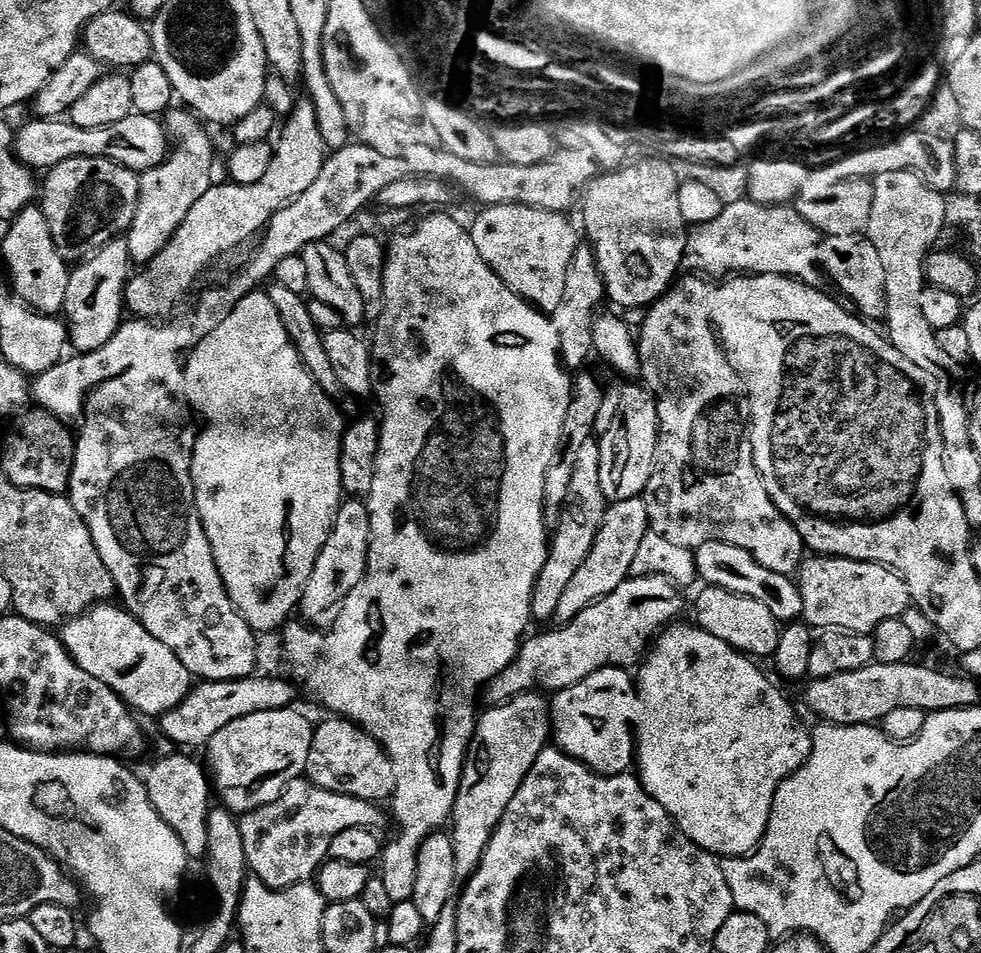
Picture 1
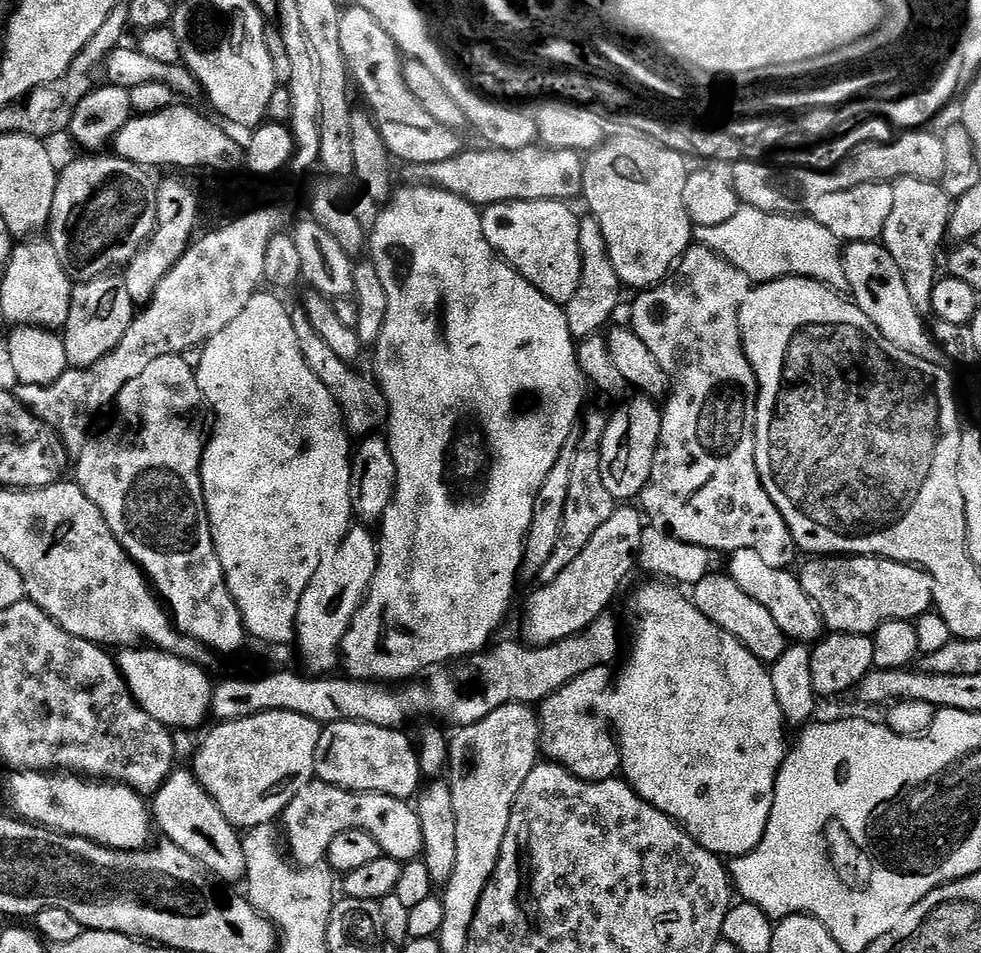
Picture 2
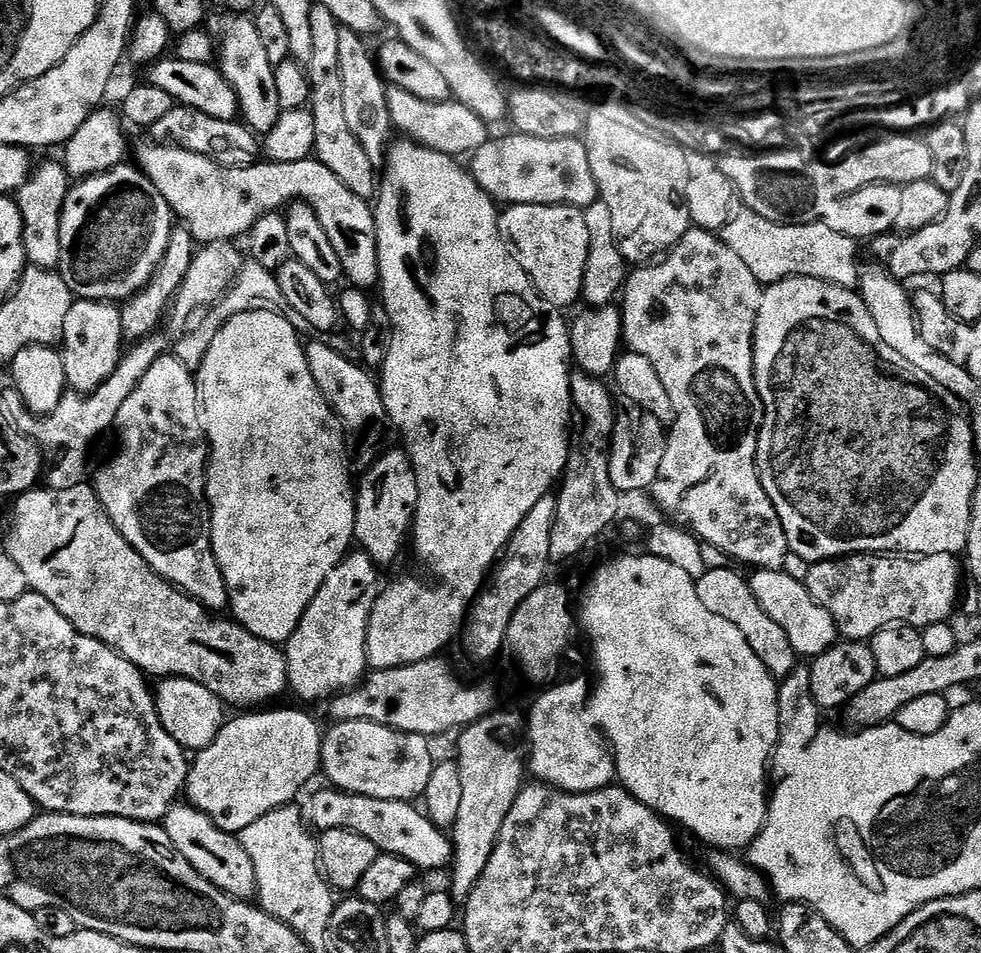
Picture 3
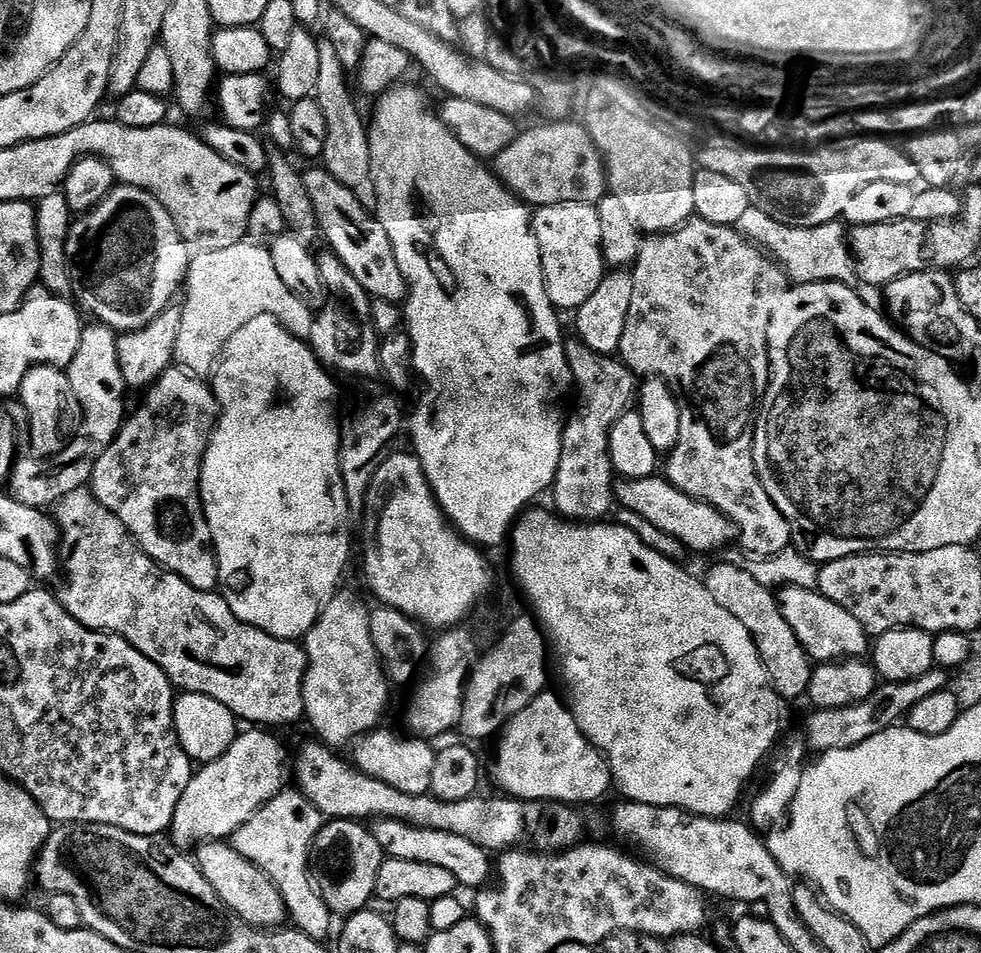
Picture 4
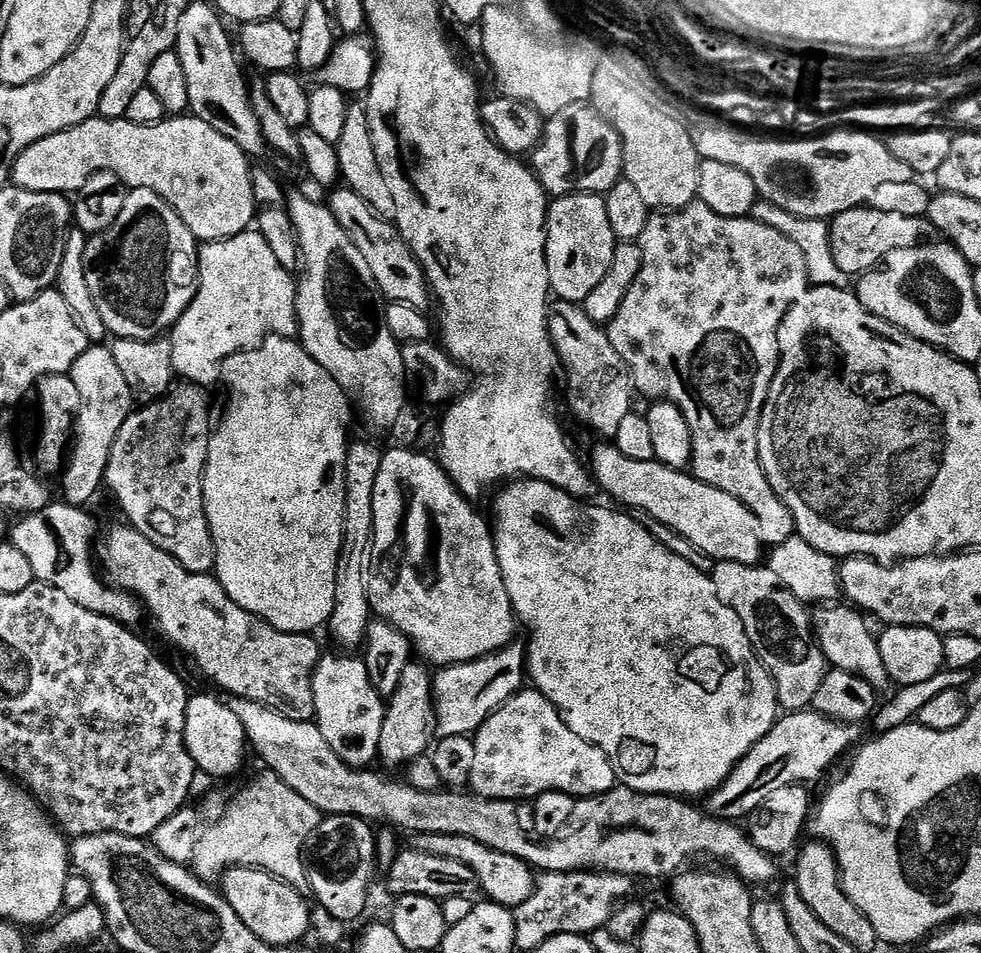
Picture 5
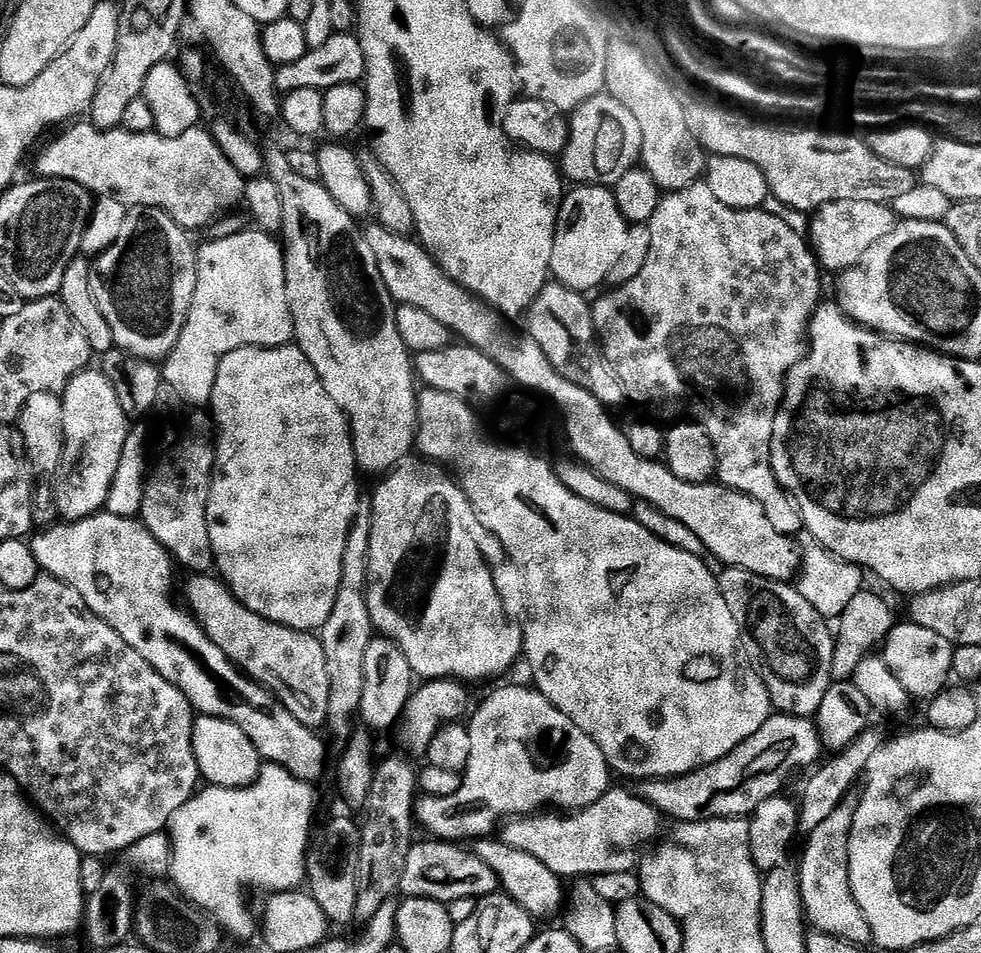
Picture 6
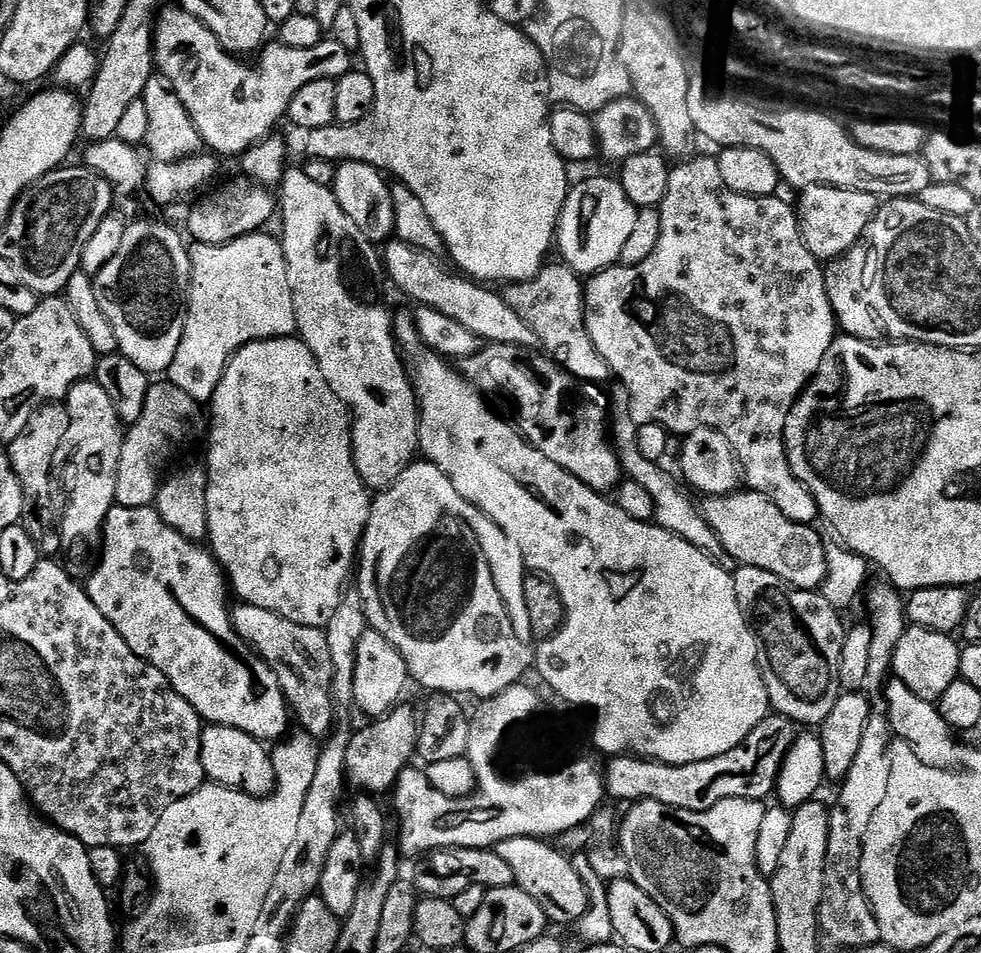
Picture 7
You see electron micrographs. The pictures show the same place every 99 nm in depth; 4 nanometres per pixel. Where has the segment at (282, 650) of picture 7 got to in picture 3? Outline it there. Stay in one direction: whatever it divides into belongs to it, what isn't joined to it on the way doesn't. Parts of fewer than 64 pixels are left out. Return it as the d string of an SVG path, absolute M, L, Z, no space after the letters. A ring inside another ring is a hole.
M84 482L73 489L44 486L21 495L15 504L12 533L6 545L8 557L26 574L29 589L37 596L46 597L83 636L112 645L149 677L198 680L228 706L264 706L267 700L276 700L289 691L287 655L277 645L251 636L235 619L215 620L208 616L198 601L157 576L112 525L95 487Z

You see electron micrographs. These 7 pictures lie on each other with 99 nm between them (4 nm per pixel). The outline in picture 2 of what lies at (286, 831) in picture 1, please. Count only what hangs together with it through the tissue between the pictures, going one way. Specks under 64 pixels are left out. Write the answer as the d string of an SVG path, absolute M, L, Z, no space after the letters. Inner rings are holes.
M317 779L298 790L294 802L286 806L283 824L288 831L288 848L293 856L291 859L300 868L323 865L330 850L330 842L334 842L334 838L346 830L363 830L370 834L370 838L378 842L381 853L391 860L419 861L424 851L420 814L409 801L386 794L351 792L345 788L335 788L333 784L323 784Z

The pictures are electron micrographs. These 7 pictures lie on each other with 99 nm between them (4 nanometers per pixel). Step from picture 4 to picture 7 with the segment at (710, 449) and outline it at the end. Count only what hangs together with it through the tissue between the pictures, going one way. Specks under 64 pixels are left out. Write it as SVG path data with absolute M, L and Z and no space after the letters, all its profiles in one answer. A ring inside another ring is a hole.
M715 155L696 156L685 164L673 167L670 171L670 186L666 186L666 198L658 209L661 220L661 234L657 245L648 258L638 265L628 267L613 266L597 272L584 284L584 321L586 330L602 358L606 358L608 371L613 377L624 383L630 418L637 426L641 424L660 424L672 434L687 434L695 428L713 428L718 430L730 442L736 451L736 459L742 465L742 480L751 491L762 494L772 500L786 518L799 524L815 525L821 515L812 497L812 491L790 470L790 462L784 445L784 427L786 418L801 392L818 374L823 360L838 337L836 311L830 306L830 298L824 281L825 269L802 242L800 217L797 209L792 208L779 195L744 196L726 186L719 170Z

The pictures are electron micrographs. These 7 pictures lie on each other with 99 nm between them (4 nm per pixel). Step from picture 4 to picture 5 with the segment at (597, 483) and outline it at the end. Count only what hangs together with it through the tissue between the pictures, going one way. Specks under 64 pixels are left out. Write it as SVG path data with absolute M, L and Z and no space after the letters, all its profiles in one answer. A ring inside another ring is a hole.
M564 304L561 309L548 317L548 337L559 367L568 375L569 386L580 395L572 400L572 412L600 438L615 438L622 418L633 411L632 400L624 393L624 387L627 389L630 384L629 377L622 374L621 365L608 347L607 335L589 320L583 307Z

